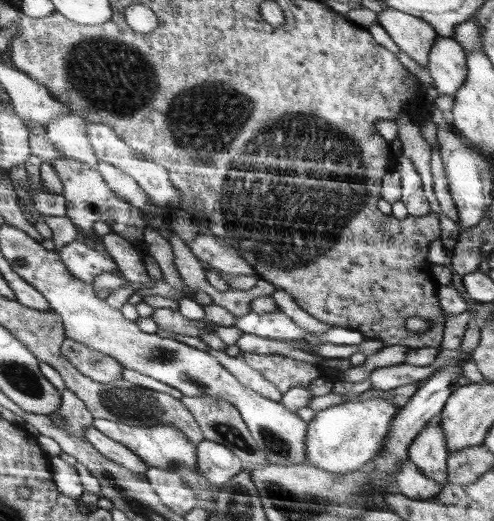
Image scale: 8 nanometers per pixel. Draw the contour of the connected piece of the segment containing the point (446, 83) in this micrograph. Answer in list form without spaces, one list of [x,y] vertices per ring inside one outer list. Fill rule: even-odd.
[[[453,37],[439,38],[428,56],[428,71],[440,94],[454,94],[468,76],[467,54]]]

